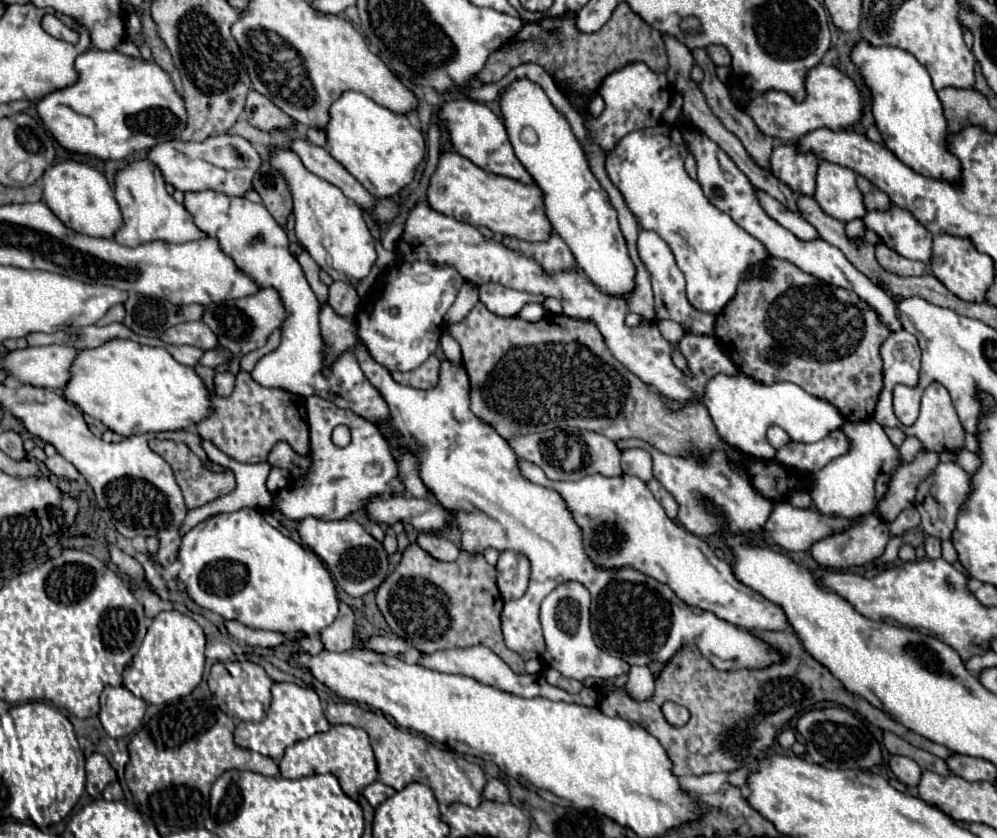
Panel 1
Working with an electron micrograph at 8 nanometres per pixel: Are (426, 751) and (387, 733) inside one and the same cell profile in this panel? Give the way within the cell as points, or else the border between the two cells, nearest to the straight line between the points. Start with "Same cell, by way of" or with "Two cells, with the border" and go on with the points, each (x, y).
Same cell, by way of (406, 749)

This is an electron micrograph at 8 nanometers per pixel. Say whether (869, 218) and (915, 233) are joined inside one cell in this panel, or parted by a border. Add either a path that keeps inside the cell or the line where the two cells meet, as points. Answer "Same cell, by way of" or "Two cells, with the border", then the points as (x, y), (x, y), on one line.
Same cell, by way of (888, 221), (896, 223), (909, 222)

